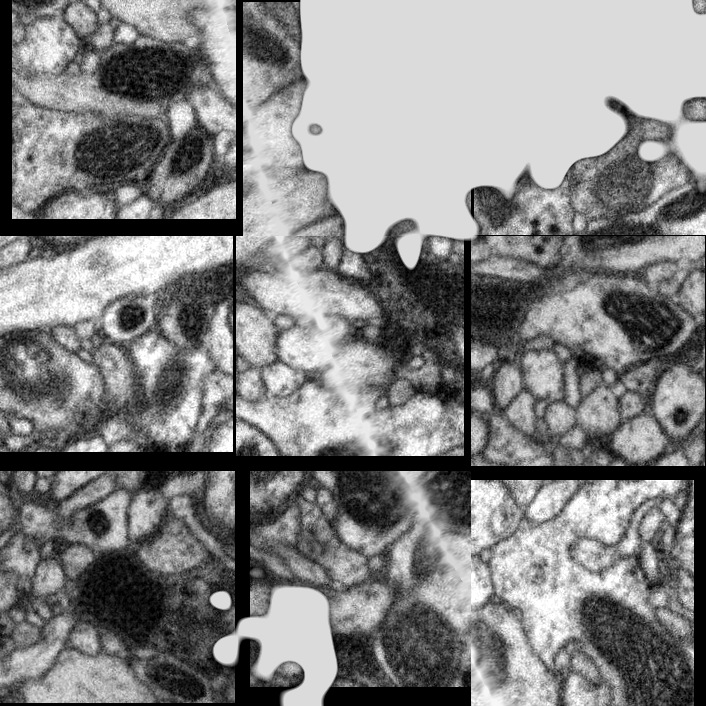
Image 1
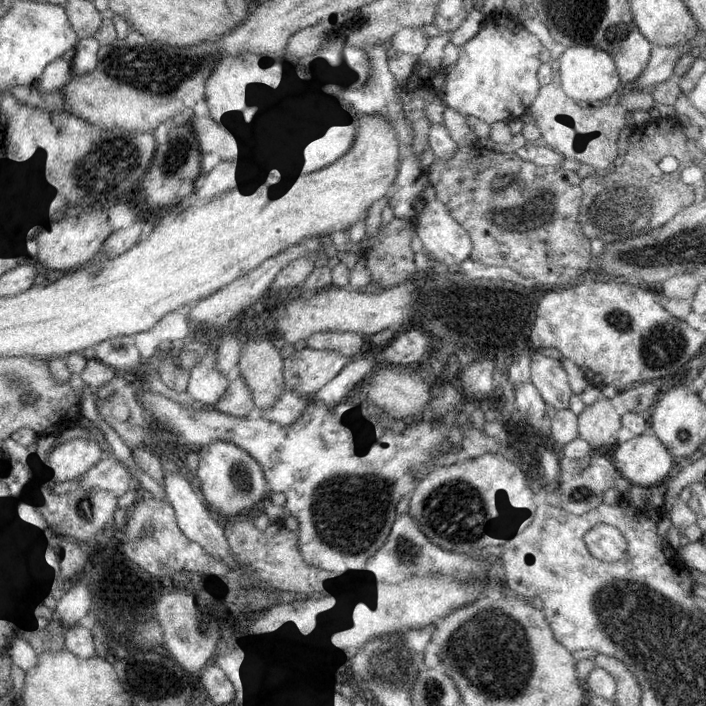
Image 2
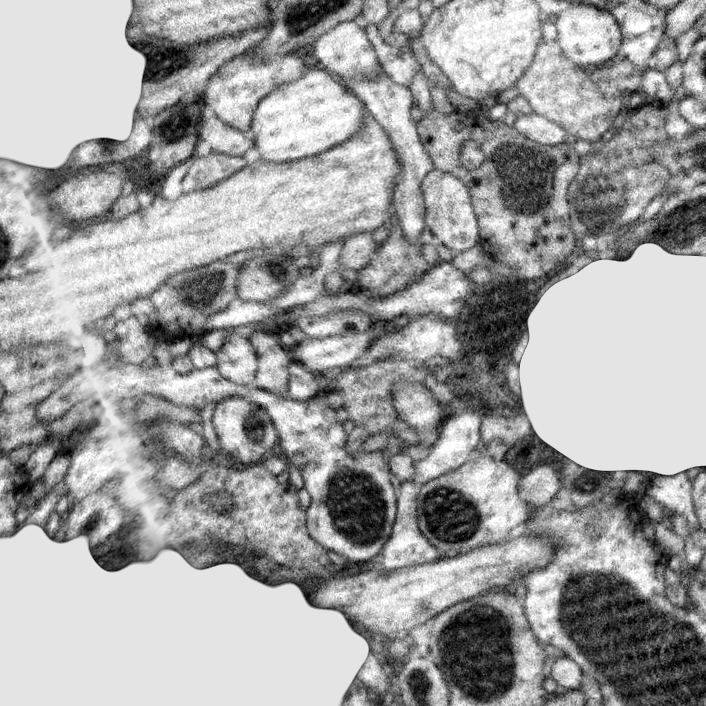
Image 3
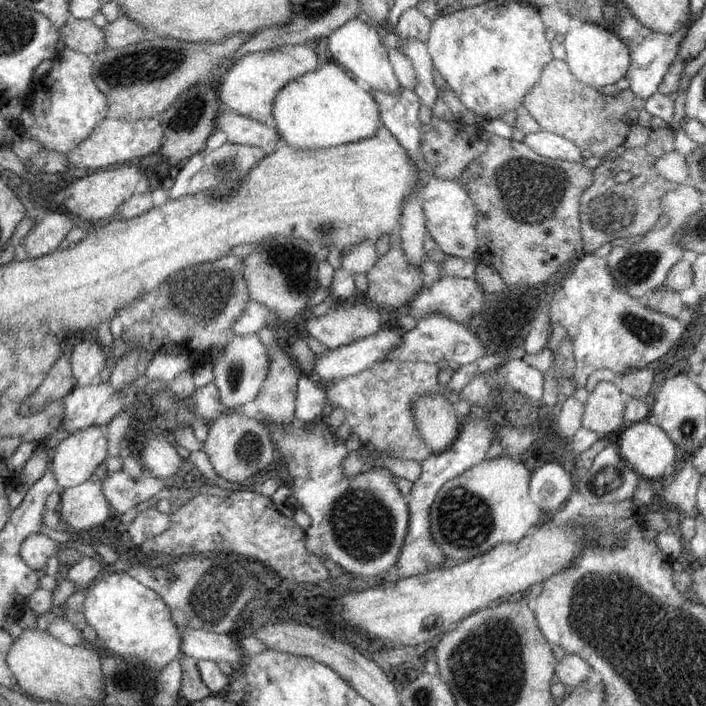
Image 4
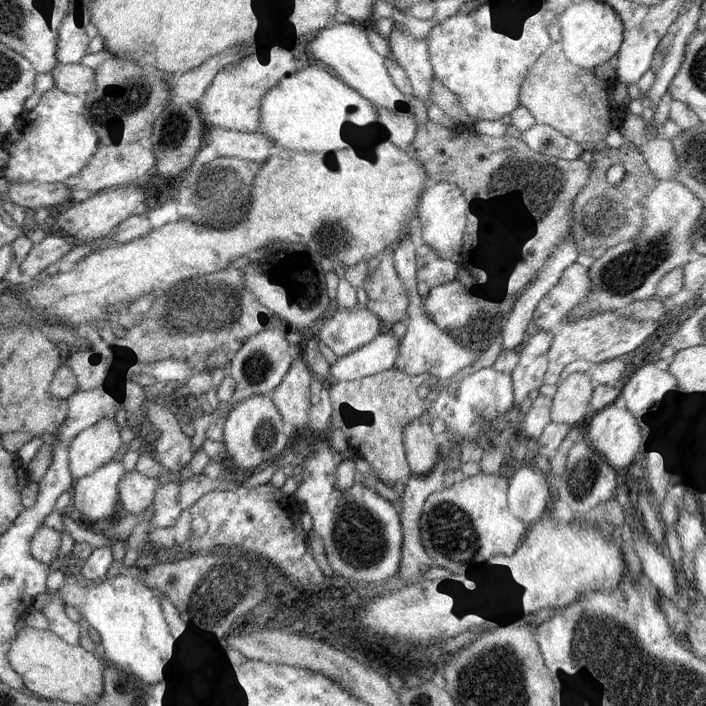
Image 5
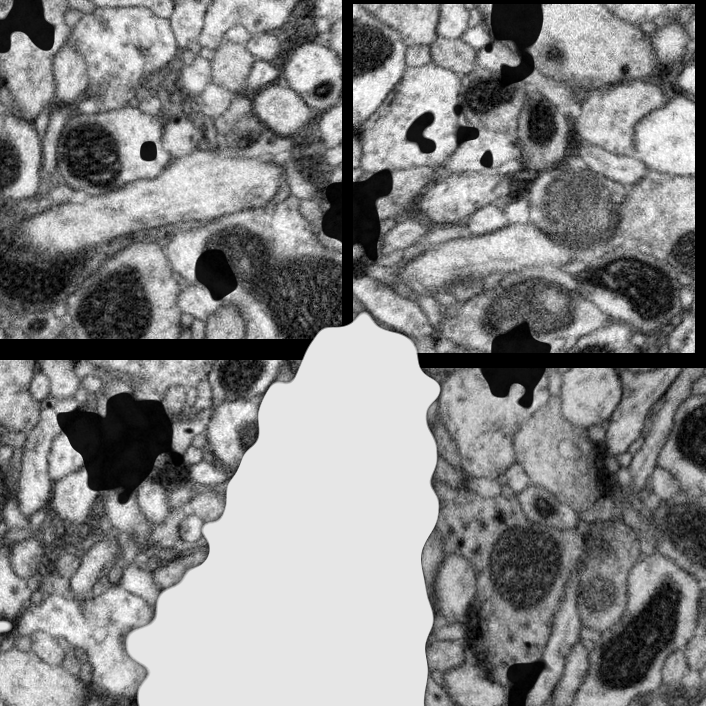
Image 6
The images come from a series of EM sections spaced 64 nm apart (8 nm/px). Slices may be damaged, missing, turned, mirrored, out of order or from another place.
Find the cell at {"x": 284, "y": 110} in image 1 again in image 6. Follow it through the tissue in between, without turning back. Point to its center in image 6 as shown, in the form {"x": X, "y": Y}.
{"x": 688, "y": 138}

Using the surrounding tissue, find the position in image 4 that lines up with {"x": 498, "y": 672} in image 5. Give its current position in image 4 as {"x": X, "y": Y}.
{"x": 491, "y": 653}

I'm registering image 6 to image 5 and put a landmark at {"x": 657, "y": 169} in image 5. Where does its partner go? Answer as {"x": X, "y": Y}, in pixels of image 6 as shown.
{"x": 647, "y": 541}

